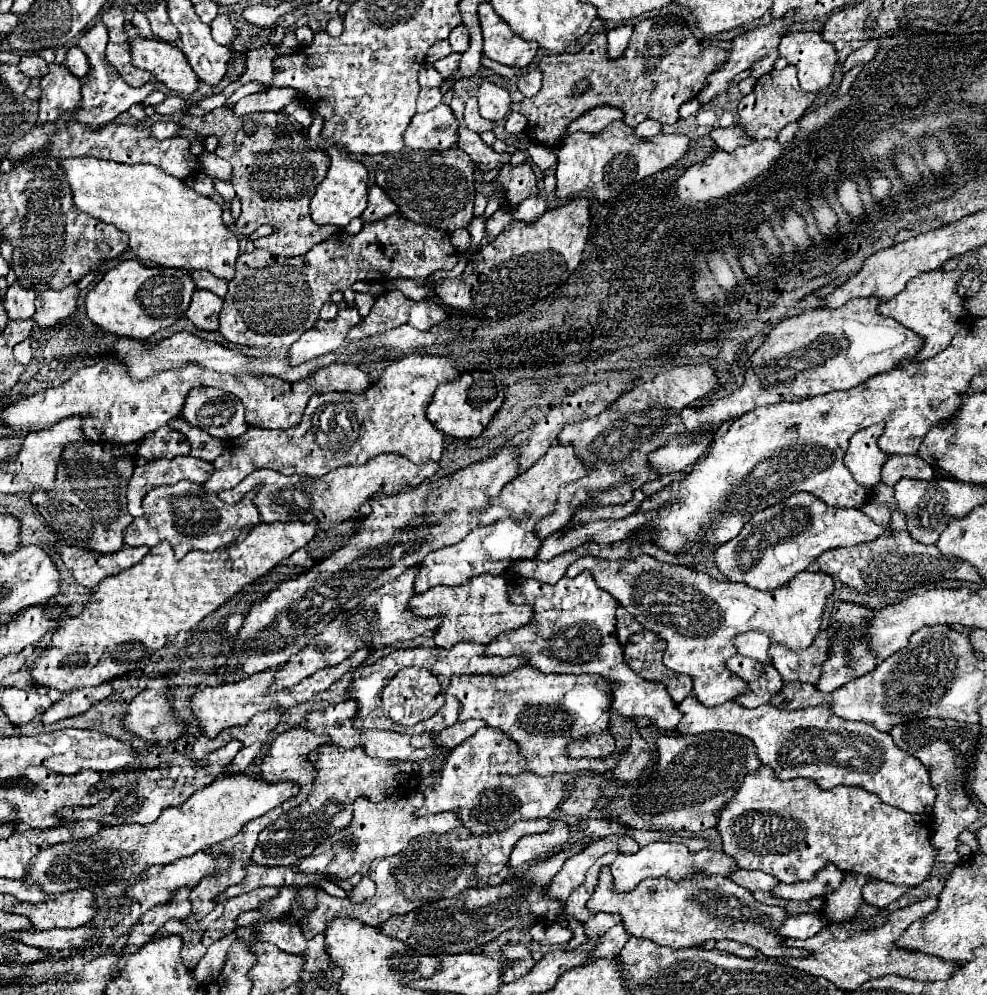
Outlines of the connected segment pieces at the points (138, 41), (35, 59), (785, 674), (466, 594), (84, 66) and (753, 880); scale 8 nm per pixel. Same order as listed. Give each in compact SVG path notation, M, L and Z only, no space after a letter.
M129 21L125 23L125 33L135 67L149 71L157 81L181 95L191 95L197 89L197 77L177 45L155 41L155 37L141 37L137 27Z
M27 53L21 57L19 69L27 75L27 77L43 77L47 73L47 63L45 59L41 59L35 53Z
M821 631L815 637L815 641L803 651L789 651L783 649L781 645L771 643L769 657L785 683L801 681L817 685L821 675L821 665L827 659L827 647L829 647L827 631Z
M489 573L473 577L465 585L457 585L457 587L447 587L447 585L431 587L425 593L415 595L409 607L421 617L433 617L439 613L445 617L435 633L435 645L439 647L453 647L455 643L461 641L475 641L487 645L501 633L531 623L533 617L531 605L513 605L511 601L507 601L507 579L501 575L493 577Z
M75 45L67 51L67 59L65 59L65 67L77 75L77 77L83 77L87 71L89 71L89 63L87 63L87 55Z
M739 869L735 873L731 873L731 877L737 885L749 889L749 891L771 891L775 889L775 885L779 885L779 879L771 877L769 873L763 873L763 871L747 871L747 869Z

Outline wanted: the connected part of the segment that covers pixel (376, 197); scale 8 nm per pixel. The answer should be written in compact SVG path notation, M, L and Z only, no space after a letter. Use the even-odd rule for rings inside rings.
M379 185L369 187L369 205L363 211L361 221L371 223L371 221L379 221L383 217L389 217L397 213L397 205L387 197L387 193L383 193L383 189L379 189Z

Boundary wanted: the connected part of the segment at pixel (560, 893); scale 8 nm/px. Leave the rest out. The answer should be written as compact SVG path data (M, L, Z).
M615 835L615 837L603 837L597 841L591 841L589 845L585 845L585 849L581 853L575 853L573 857L569 857L563 865L563 869L551 879L551 883L545 889L545 895L559 899L565 903L565 899L573 893L573 889L577 889L583 881L585 881L585 873L587 869L605 853L609 851L617 851L617 853L635 853L639 851L639 845L635 839L631 837L623 837L623 835Z

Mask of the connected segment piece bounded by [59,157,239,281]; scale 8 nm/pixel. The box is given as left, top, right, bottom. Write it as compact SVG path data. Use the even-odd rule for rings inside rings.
M73 157L65 159L59 165L65 169L67 183L73 193L73 203L83 213L115 225L119 231L129 235L129 247L141 257L149 259L163 267L177 267L185 271L193 269L207 269L221 279L233 279L235 275L235 259L239 255L239 239L235 231L223 225L221 221L221 207L193 189L189 189L181 179L163 173L163 169L155 165L123 165L115 161L103 161L97 157Z

